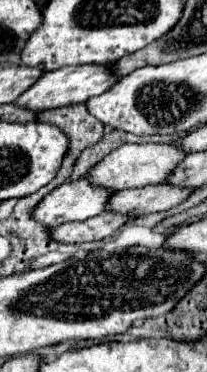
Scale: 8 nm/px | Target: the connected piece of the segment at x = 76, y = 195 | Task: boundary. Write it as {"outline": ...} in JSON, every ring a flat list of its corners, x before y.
{"outline":[[79,178,75,182,65,182,49,192,33,216,37,222,47,224,49,228,75,220,83,222,85,218,105,212,111,196,111,188,95,186,89,182,89,178]]}

